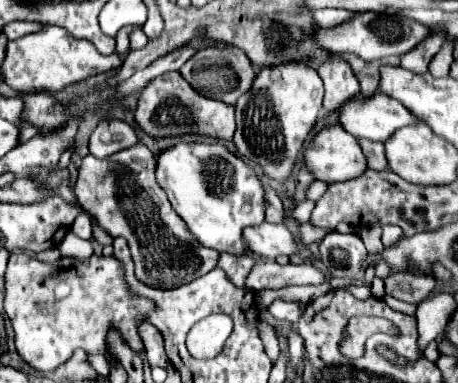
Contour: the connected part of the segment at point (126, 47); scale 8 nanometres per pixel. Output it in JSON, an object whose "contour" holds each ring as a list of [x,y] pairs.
{"contour":[[[122,28],[122,30],[118,32],[118,36],[116,36],[116,54],[120,54],[120,56],[124,56],[124,54],[130,52],[130,44],[128,44],[128,34],[130,34],[130,30],[132,30],[132,28]]]}

